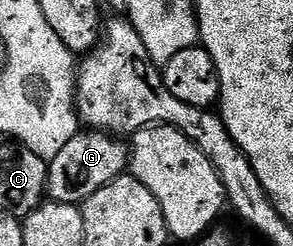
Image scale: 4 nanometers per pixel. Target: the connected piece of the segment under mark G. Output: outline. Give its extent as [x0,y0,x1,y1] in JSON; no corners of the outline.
[45,131,129,206]

